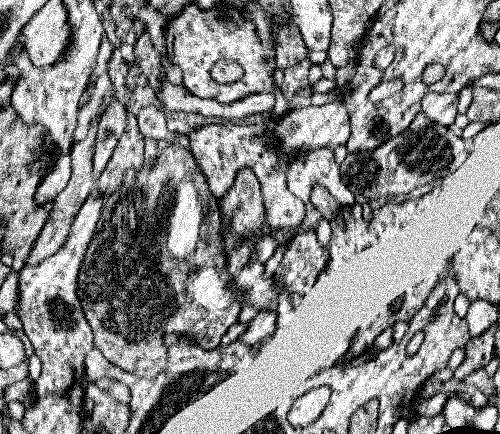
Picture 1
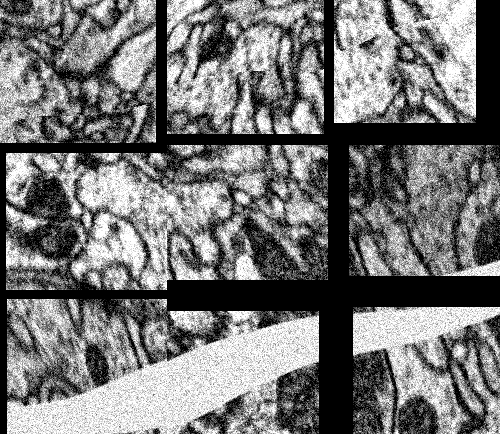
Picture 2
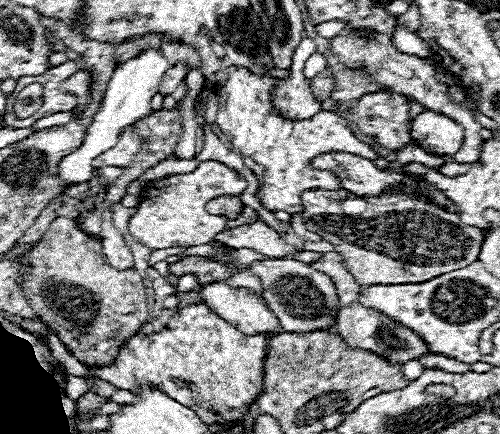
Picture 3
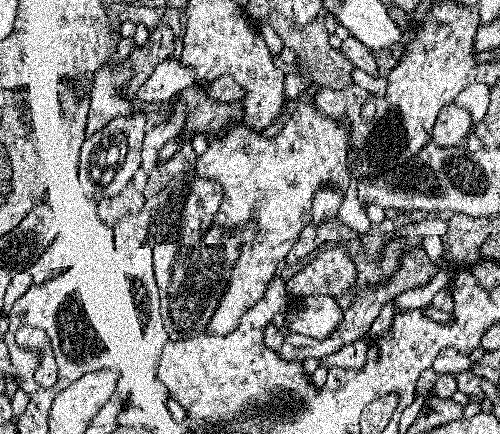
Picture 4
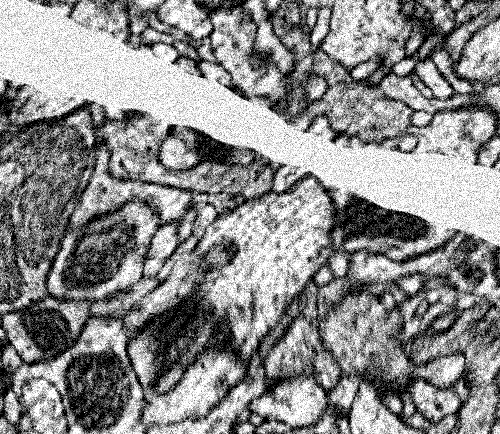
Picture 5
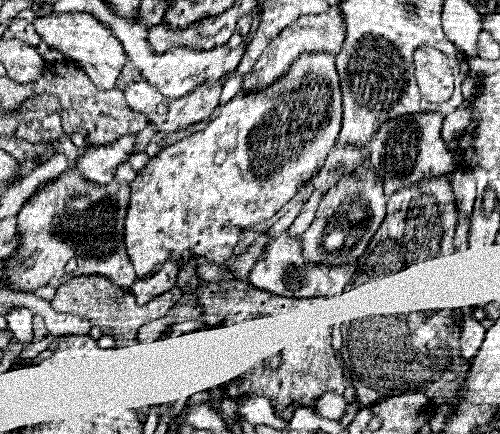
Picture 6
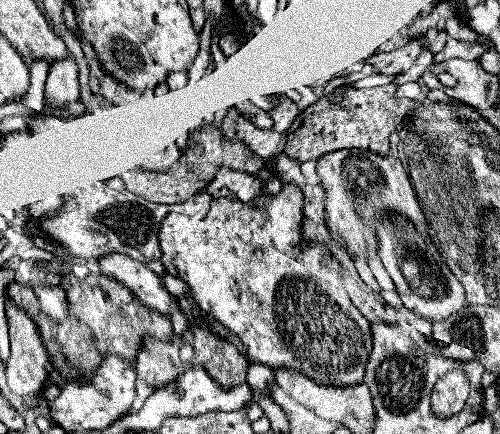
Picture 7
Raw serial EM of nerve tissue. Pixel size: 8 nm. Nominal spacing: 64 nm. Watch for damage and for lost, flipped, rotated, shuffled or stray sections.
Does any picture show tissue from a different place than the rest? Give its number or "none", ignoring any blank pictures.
none

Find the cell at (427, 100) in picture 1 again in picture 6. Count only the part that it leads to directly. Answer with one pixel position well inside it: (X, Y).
(2, 243)

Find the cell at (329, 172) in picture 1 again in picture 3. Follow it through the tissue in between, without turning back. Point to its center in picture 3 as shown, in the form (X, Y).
(295, 97)

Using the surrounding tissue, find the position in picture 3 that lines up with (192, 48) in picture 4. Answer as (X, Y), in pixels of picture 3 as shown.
(185, 240)

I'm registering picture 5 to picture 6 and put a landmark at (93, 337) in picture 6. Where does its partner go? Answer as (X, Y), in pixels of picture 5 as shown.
(368, 77)

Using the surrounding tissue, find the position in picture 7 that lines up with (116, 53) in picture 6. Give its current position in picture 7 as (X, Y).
(130, 405)

